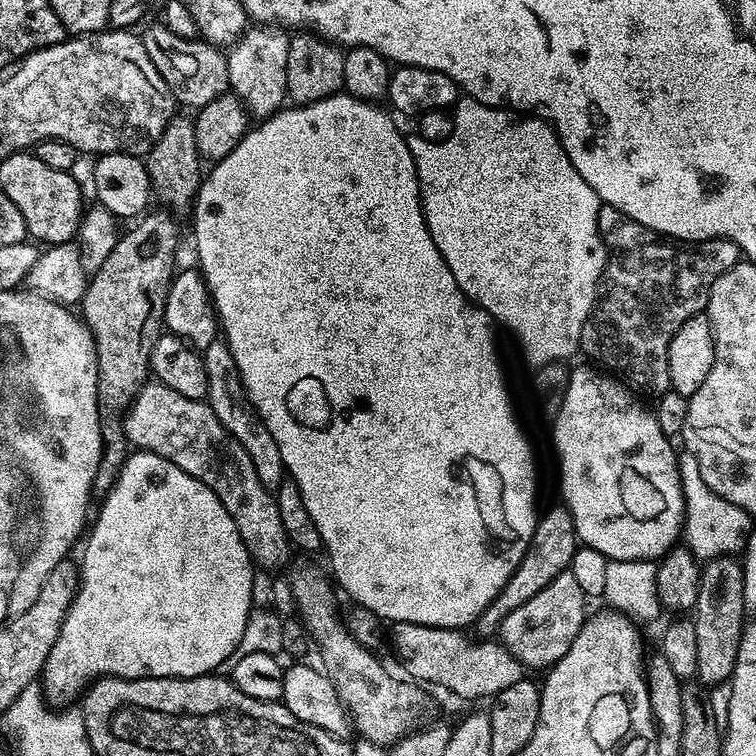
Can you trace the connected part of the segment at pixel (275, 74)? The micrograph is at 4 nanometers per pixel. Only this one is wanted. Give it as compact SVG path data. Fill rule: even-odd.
M252 26L227 49L228 87L244 103L247 115L257 120L267 120L281 111L286 90L286 58L288 57L287 31L276 26Z

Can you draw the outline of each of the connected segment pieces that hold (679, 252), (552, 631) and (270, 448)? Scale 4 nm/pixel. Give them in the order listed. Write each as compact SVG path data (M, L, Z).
M607 206L601 207L598 214L598 230L608 250L608 260L604 263L602 291L595 308L582 326L580 352L588 355L593 360L589 360L593 365L611 374L620 383L627 384L633 393L641 397L659 398L672 387L668 351L678 326L707 309L714 282L723 272L729 272L735 264L741 263L740 247L729 240L681 242L670 236L661 236L659 232L634 222L618 209Z
M570 571L558 574L558 578L554 578L550 586L538 590L538 594L530 598L530 602L522 602L518 610L510 610L510 614L506 614L500 624L499 643L505 646L514 658L520 660L525 669L546 670L558 663L566 650L570 650L570 642L574 642L586 619L584 603L585 594L578 586L574 574Z
M217 338L212 341L212 345L210 345L209 348L203 349L202 359L204 369L208 375L207 399L210 401L211 408L220 420L225 433L227 433L239 447L246 450L250 462L253 463L254 474L258 476L262 486L269 490L279 488L286 473L284 471L284 463L280 461L278 446L274 442L272 435L266 430L263 420L256 415L255 411L249 410L243 403L240 405L236 400L228 400L232 396L231 390L228 389L228 372L230 376L230 373L233 371L233 366L232 355L223 339Z

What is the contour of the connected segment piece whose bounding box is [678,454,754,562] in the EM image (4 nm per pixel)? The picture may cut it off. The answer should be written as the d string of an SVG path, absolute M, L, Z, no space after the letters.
M681 455L678 463L680 466L680 485L684 491L683 543L701 562L716 560L720 556L743 553L748 536L754 530L753 517L746 510L726 502L726 498L714 494L710 490L710 486L706 486L706 482L702 482L698 462L693 456Z

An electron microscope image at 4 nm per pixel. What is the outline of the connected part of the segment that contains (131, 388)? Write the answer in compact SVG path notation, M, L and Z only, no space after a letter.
M110 250L106 262L102 262L102 266L95 269L87 281L87 288L78 308L96 347L96 371L100 397L100 436L106 442L112 437L112 432L116 432L119 436L124 435L122 417L126 407L137 390L145 383L146 340L144 344L144 323L152 316L152 303L155 300L156 303L163 301L164 297L168 295L168 285L167 282L152 282L152 258L146 258L146 254L132 254L132 252L116 252L114 250Z

